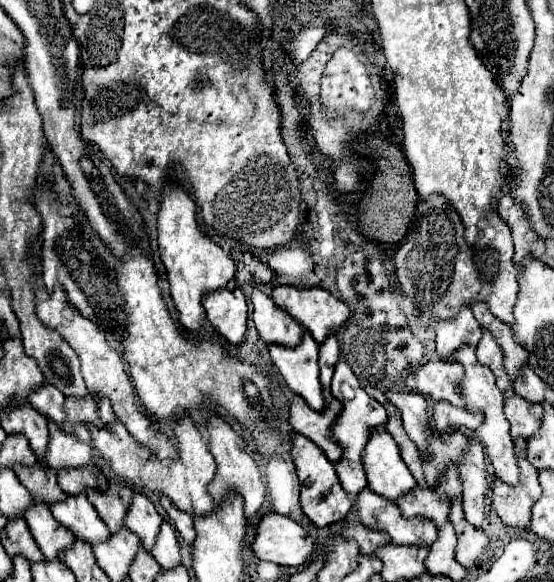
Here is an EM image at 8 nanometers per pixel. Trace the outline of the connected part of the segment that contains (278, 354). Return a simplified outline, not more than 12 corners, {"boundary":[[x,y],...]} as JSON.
{"boundary":[[308,330],[270,358],[294,394],[324,410],[318,342]]}

